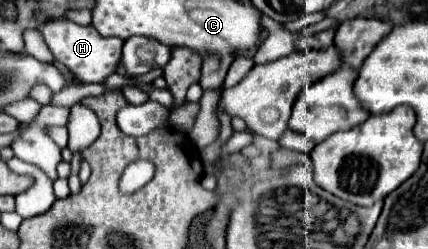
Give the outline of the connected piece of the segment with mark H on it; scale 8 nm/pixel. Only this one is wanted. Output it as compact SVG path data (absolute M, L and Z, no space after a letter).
M56 20L42 24L38 28L44 34L46 44L50 46L54 58L72 70L82 82L104 82L110 74L116 72L120 56L122 56L122 40L120 38L104 38L92 26L78 26L72 20Z

